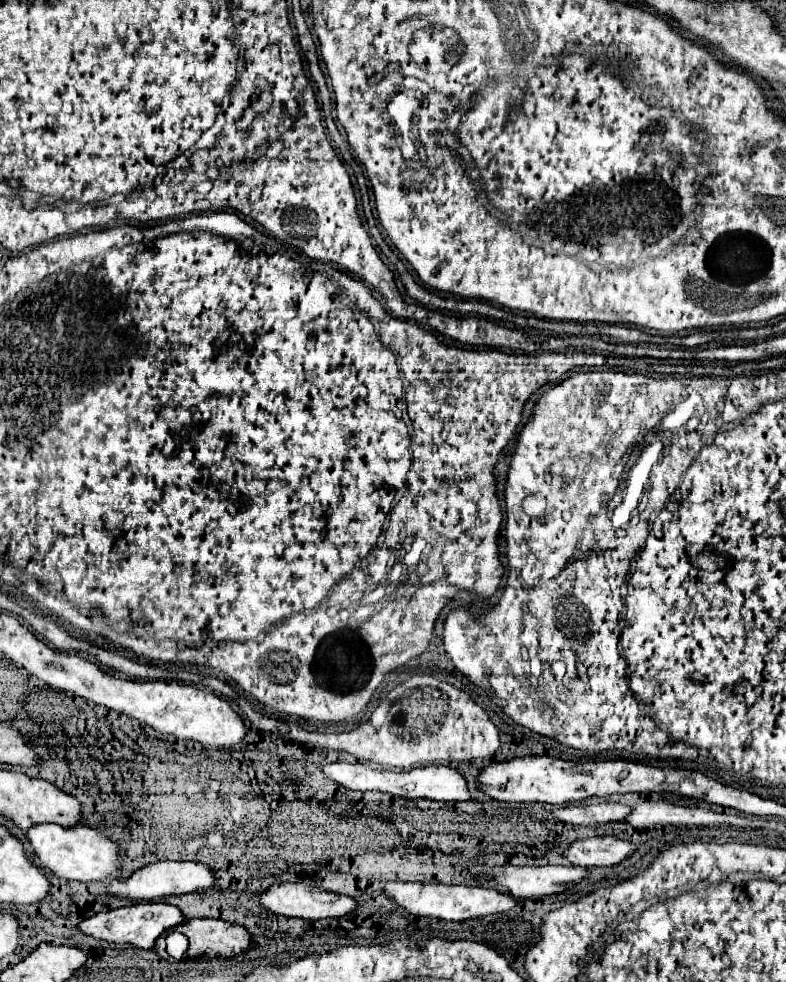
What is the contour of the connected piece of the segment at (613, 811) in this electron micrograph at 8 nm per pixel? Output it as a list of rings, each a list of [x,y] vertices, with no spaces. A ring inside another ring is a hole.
[[[601,802],[595,806],[567,806],[553,812],[557,820],[567,824],[579,824],[579,826],[599,826],[609,822],[625,822],[625,818],[631,814],[629,806],[623,804],[611,804]]]

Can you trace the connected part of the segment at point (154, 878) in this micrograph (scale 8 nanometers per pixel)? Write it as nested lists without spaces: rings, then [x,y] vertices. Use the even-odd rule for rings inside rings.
[[[157,862],[137,870],[129,880],[113,880],[107,888],[107,894],[113,896],[129,896],[133,900],[155,900],[163,896],[181,896],[197,890],[209,890],[215,886],[215,874],[207,864],[199,862]]]

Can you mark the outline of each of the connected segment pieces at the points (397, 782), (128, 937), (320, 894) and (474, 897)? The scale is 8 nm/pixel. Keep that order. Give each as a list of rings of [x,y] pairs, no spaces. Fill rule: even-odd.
[[[333,762],[323,766],[323,772],[335,780],[337,784],[349,790],[373,790],[373,792],[387,792],[393,796],[409,798],[409,800],[437,800],[437,802],[463,802],[471,800],[469,788],[465,778],[451,766],[427,766],[427,768],[413,768],[413,770],[373,770],[365,764],[349,764],[349,762]]]
[[[137,902],[119,910],[109,910],[109,912],[101,912],[95,914],[93,918],[87,918],[79,924],[79,928],[85,934],[91,934],[99,940],[107,940],[107,942],[131,942],[135,946],[141,946],[145,950],[151,950],[155,946],[155,940],[165,932],[171,930],[179,924],[185,922],[185,916],[181,914],[179,908],[171,906],[171,904],[163,904],[163,902]]]
[[[277,884],[273,892],[265,892],[259,900],[275,914],[303,920],[341,918],[357,910],[357,902],[351,896],[325,892],[309,884]]]
[[[387,882],[385,894],[393,898],[399,906],[405,910],[417,914],[417,916],[435,916],[441,920],[453,920],[453,922],[465,922],[475,920],[483,916],[491,916],[497,912],[507,912],[521,904],[519,898],[513,898],[509,894],[501,894],[493,888],[483,886],[443,886],[443,884],[419,884],[419,882]]]

